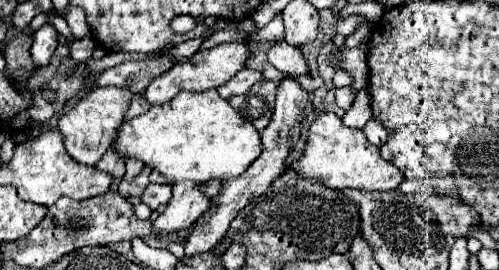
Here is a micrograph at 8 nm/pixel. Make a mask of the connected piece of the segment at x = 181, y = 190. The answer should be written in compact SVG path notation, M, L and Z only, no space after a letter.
M180 182L172 186L172 198L166 210L154 220L154 228L162 232L190 228L210 206L204 184Z

